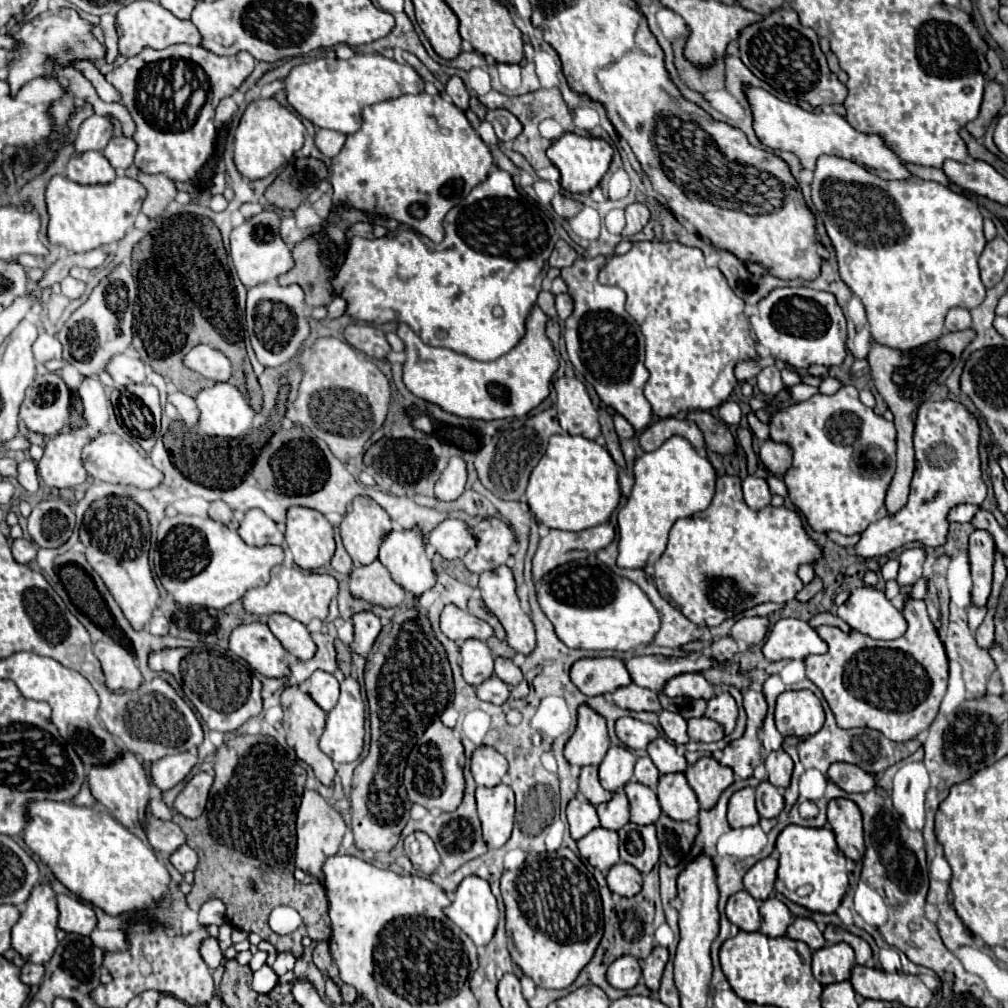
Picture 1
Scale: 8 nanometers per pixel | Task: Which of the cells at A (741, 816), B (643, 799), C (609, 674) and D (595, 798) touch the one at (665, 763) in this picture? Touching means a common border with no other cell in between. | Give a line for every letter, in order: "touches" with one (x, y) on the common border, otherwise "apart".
A: apart
B: apart
C: apart
D: apart

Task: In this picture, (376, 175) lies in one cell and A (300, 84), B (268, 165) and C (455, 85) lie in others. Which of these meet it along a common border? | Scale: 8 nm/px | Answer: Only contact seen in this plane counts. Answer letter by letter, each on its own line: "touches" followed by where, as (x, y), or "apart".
A: touches (379, 101)
B: apart
C: touches (453, 103)

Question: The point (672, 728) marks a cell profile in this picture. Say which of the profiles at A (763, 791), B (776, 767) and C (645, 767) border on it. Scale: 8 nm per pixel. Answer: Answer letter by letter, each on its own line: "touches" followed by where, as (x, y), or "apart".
A: apart
B: apart
C: apart

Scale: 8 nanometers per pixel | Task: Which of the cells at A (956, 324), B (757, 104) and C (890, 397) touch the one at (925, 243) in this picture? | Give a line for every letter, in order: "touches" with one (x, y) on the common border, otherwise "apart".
A: touches (949, 310)
B: touches (860, 165)
C: touches (907, 350)

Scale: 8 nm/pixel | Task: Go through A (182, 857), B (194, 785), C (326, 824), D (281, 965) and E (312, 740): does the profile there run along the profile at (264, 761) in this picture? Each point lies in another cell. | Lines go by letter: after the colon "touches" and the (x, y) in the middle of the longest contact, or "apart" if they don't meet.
A: touches (196, 853)
B: touches (202, 812)
C: touches (295, 829)
D: touches (291, 952)
E: touches (301, 761)

